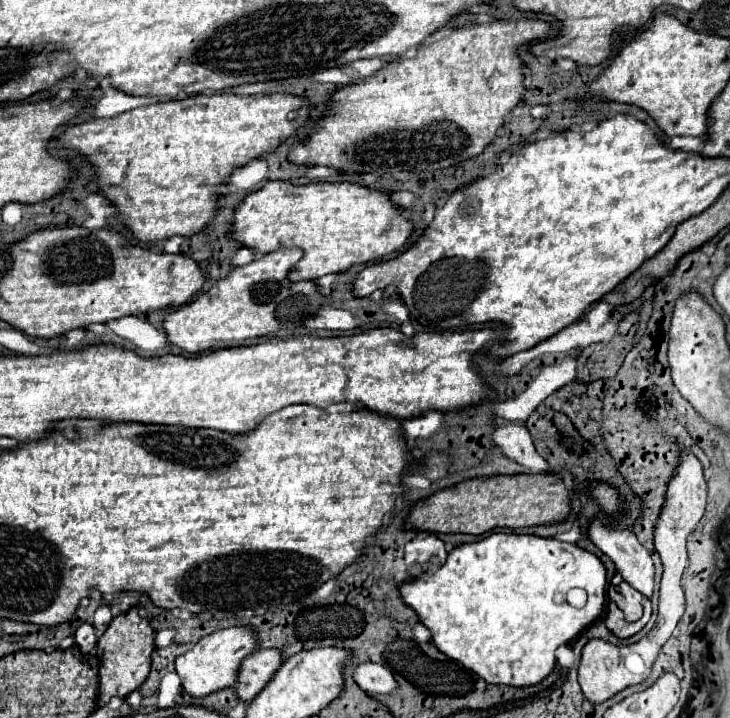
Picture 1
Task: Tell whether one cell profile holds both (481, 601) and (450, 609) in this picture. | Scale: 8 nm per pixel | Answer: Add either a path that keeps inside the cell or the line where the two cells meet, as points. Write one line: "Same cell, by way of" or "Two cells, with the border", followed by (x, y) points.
Same cell, by way of (465, 600)

